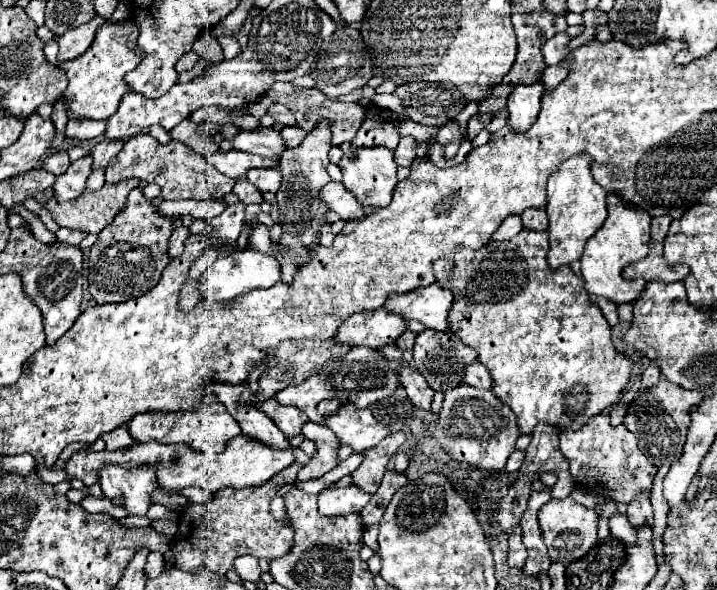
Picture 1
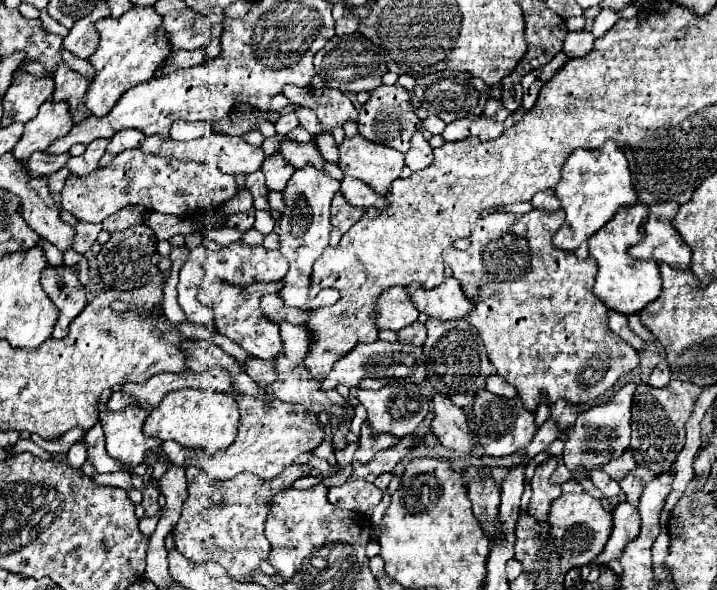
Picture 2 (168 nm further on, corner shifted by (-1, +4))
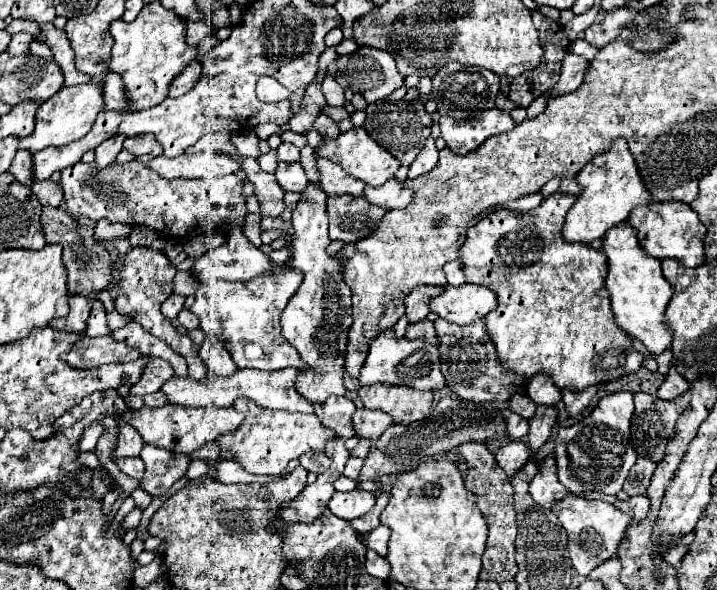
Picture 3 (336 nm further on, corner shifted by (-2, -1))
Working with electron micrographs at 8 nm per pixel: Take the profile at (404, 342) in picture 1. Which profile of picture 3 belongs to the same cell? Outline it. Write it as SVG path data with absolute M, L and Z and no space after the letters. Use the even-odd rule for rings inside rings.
M419 320L415 324L409 324L407 326L407 332L405 332L405 338L407 340L415 340L415 338L421 338L429 344L437 344L437 334L435 334L435 326L433 322L429 320Z

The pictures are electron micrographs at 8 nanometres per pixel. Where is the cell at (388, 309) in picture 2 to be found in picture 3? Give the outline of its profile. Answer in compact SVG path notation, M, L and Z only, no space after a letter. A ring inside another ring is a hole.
M419 286L413 288L413 292L405 298L405 306L407 306L407 318L409 322L419 322L423 318L427 318L429 310L429 302L437 296L443 294L445 286Z

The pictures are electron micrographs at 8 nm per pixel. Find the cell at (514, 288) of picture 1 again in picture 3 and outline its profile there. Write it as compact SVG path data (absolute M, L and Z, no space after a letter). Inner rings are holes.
M555 192L535 210L521 214L521 218L519 212L511 210L491 212L469 228L459 256L465 264L467 282L487 286L499 298L497 308L485 316L485 326L495 342L499 360L513 372L527 378L533 378L539 372L551 372L549 376L553 376L561 390L585 390L589 386L605 384L621 378L623 374L637 372L643 364L643 358L631 356L633 340L613 318L609 292L605 288L607 256L601 250L593 250L589 244L567 244L563 240L563 220L575 204L575 198L577 196L573 194Z

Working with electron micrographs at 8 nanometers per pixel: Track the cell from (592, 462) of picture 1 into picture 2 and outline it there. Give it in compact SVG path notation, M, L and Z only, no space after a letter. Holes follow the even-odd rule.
M626 449L620 457L610 457L610 461L600 465L598 469L608 473L614 481L622 481L630 471L636 469L636 461L634 461L634 455L632 455L632 449Z

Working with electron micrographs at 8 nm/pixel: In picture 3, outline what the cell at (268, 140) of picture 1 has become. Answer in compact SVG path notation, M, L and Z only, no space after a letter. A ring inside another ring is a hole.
M317 160L319 172L321 172L321 188L327 192L327 196L363 196L365 182L359 178L349 176L339 168L339 164L329 162L329 160Z

